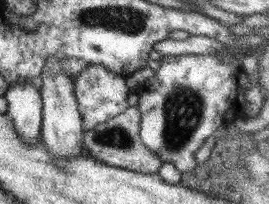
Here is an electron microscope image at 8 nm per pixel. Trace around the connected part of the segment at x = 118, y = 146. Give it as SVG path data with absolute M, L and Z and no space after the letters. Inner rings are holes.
M129 107L123 113L119 113L113 117L111 122L104 126L99 124L91 130L84 132L83 145L85 152L90 157L101 161L113 167L121 169L133 170L134 172L157 174L159 168L163 165L163 161L159 159L159 155L155 155L140 137L140 120L141 115L137 107Z

